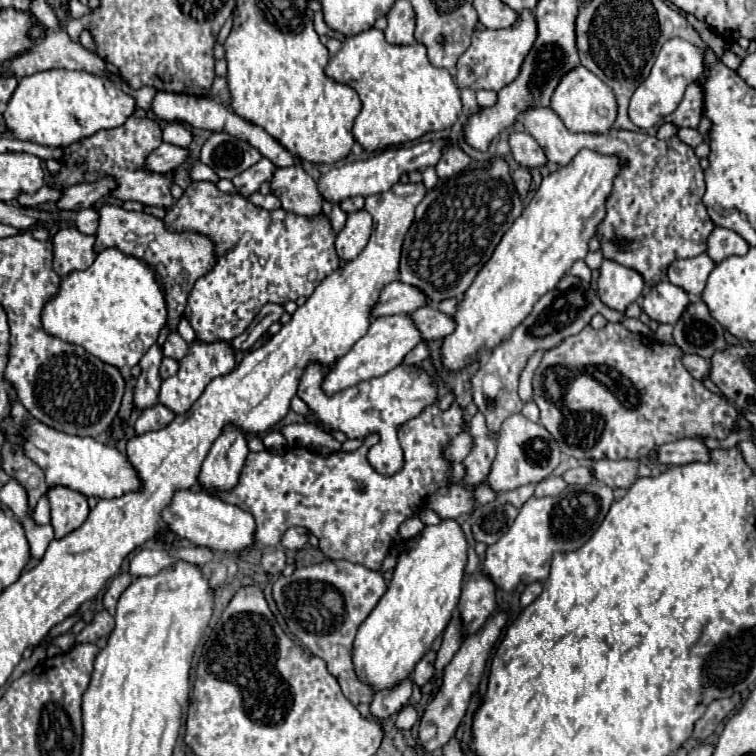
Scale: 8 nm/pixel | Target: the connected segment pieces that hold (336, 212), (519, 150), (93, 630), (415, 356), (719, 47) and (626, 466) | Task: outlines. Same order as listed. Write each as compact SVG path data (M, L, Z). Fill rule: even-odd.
M335 203L333 205L333 209L331 209L331 213L327 215L329 217L329 223L331 223L331 229L333 229L333 233L337 235L343 227L345 227L345 221L347 221L347 213Z
M511 133L509 145L511 145L513 159L525 169L541 167L547 163L543 149L539 147L539 143L529 133Z
M99 611L91 623L87 623L77 635L75 643L95 643L99 637L107 637L115 627L115 619L107 611Z
M421 341L415 349L411 349L405 357L403 357L403 365L417 365L417 363L421 363L425 357L429 355L429 351L427 351L427 345Z
M687 15L687 21L693 25L693 29L699 33L699 37L715 51L715 55L721 57L723 55L723 39L713 29L709 29L709 25L705 25L703 21L695 19L693 15Z
M601 459L601 461L595 461L593 475L597 481L609 485L611 489L617 489L617 487L629 489L629 485L633 485L633 481L637 479L637 469L639 469L639 461Z

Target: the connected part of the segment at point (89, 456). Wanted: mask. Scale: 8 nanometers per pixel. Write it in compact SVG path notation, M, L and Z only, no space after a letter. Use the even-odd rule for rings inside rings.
M27 419L23 423L21 437L25 439L23 443L25 455L43 469L47 485L65 485L77 489L87 497L93 495L101 499L121 497L121 493L133 491L139 485L137 473L133 473L133 467L129 465L129 461L125 461L125 455L115 447L107 447L91 437L67 435L35 419Z

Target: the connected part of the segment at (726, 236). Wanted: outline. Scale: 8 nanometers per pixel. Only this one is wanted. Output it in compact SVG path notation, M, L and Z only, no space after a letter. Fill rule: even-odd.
M715 227L715 231L709 235L707 245L709 245L707 255L715 263L721 263L723 259L727 259L731 255L745 255L749 251L749 243L743 237L739 237L735 231L723 229L723 227Z

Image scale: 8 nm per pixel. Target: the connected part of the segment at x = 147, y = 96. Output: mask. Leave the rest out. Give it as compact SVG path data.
M120 82L121 85L121 89L126 92L127 94L131 95L132 97L134 96L135 100L136 100L136 105L140 108L144 108L147 111L151 110L151 103L153 101L153 97L156 94L156 89L154 89L153 87L142 87L138 90L134 90L132 88L130 88L127 83L125 82Z

